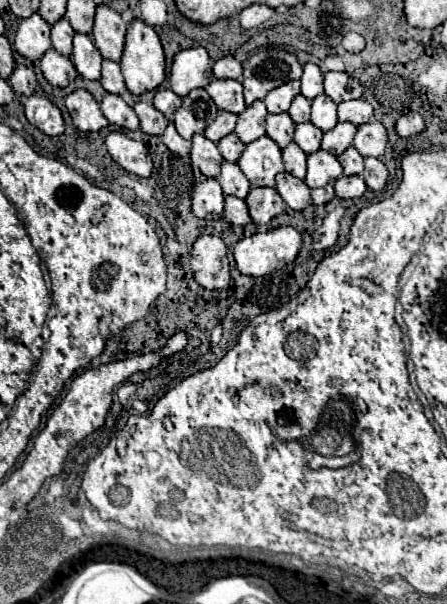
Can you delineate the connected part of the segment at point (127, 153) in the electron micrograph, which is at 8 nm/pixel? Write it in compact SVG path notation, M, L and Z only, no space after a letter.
M111 131L105 139L107 151L113 157L113 161L123 167L129 173L135 173L139 177L149 177L153 171L153 161L149 157L147 145L143 141L137 141L121 131Z

